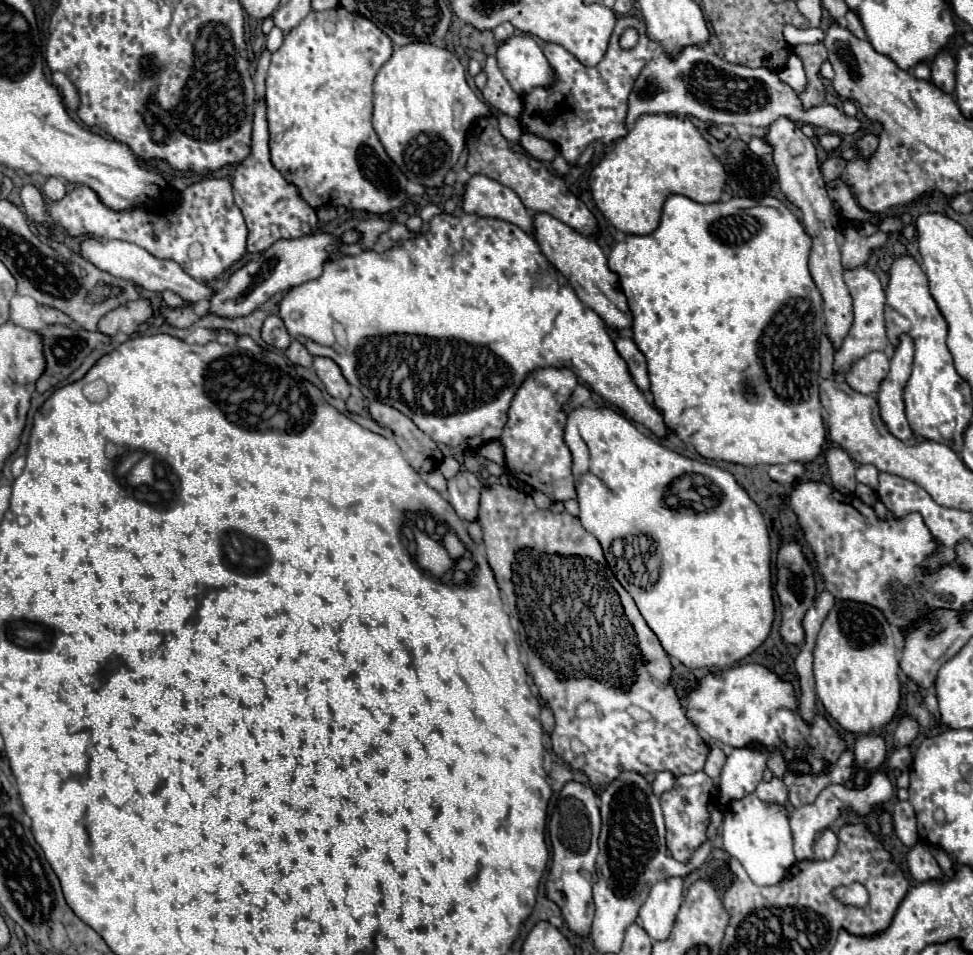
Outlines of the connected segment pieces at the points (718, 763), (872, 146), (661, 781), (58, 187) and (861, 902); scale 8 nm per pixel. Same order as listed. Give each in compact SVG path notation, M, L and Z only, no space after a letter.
M708 744L708 758L706 758L706 764L704 764L704 772L712 780L718 780L720 778L724 762L726 762L726 754L722 752L722 748L716 746L716 744Z
M864 134L864 138L858 142L858 146L860 146L862 156L870 156L878 146L878 138L872 136L872 134Z
M664 770L664 772L658 772L658 774L656 774L656 778L654 778L654 782L652 782L652 788L654 788L654 792L660 796L662 792L670 790L670 788L674 786L674 782L676 782L674 774L668 772L668 770Z
M50 176L50 178L46 178L46 184L44 184L42 192L44 192L44 196L46 196L48 200L60 200L60 198L64 198L64 194L66 194L66 184L64 184L60 178Z
M850 884L850 886L840 886L838 890L834 890L836 898L840 898L844 904L850 906L866 906L868 902L868 892L862 884Z

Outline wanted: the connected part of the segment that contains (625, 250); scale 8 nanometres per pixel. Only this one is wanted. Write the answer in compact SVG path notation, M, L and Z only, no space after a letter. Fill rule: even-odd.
M670 196L664 204L660 226L648 236L626 236L618 242L608 256L608 268L620 276L618 286L624 292L630 312L632 312L632 340L638 350L646 356L650 392L654 394L654 406L660 410L668 430L684 442L694 446L694 450L710 460L724 460L742 466L762 466L762 464L786 464L786 462L810 462L814 460L824 444L824 420L822 406L818 400L818 346L822 338L822 296L814 286L808 272L810 258L810 236L804 232L798 218L776 198L770 198L770 206L752 204L742 198L732 198L728 202L698 204L686 196ZM778 310L778 336L768 336Z

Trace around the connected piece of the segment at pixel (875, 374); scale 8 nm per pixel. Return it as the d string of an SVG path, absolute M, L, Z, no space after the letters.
M874 352L862 356L844 374L848 386L852 386L860 394L876 394L878 384L888 374L888 366L890 366L888 360L890 358L886 352Z

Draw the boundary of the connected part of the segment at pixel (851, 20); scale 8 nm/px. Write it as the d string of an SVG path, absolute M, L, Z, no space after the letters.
M848 12L848 14L846 14L846 26L848 26L848 30L850 30L850 32L852 32L856 38L862 38L862 40L866 40L864 26L862 26L860 18L858 18L854 12Z

